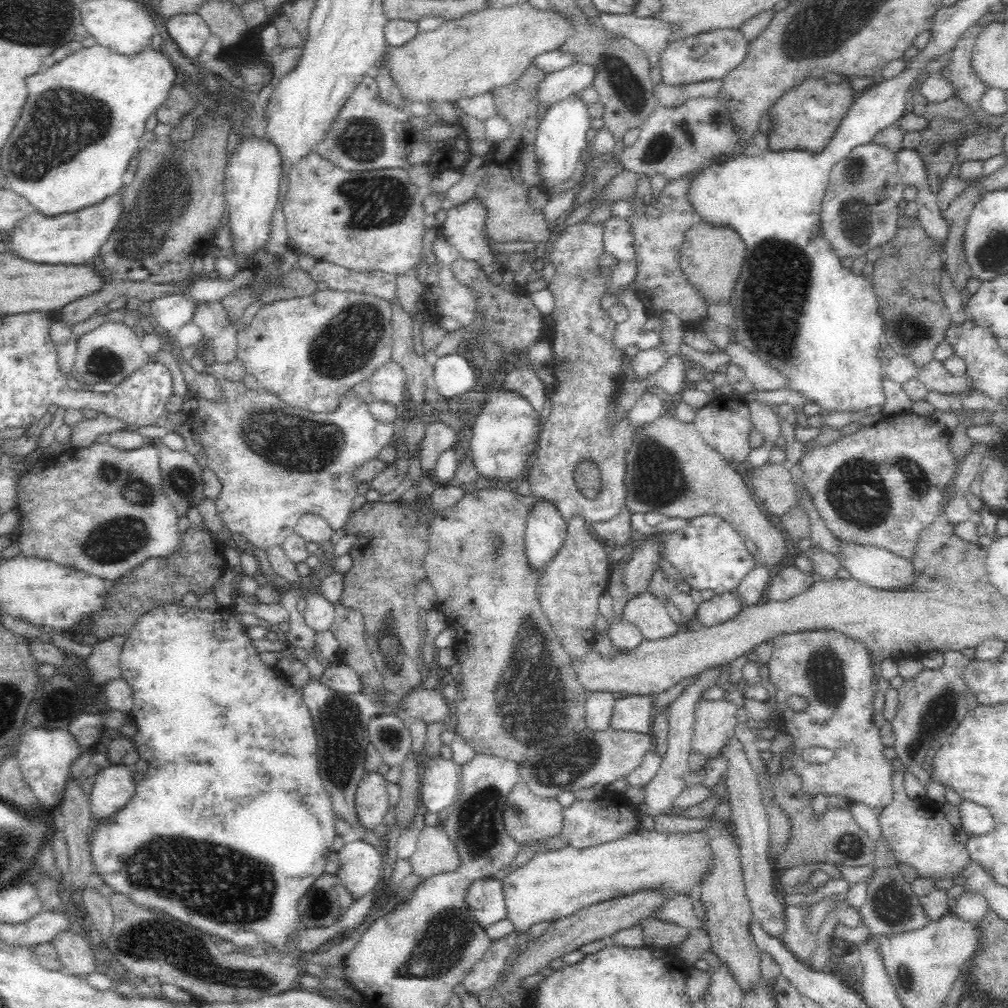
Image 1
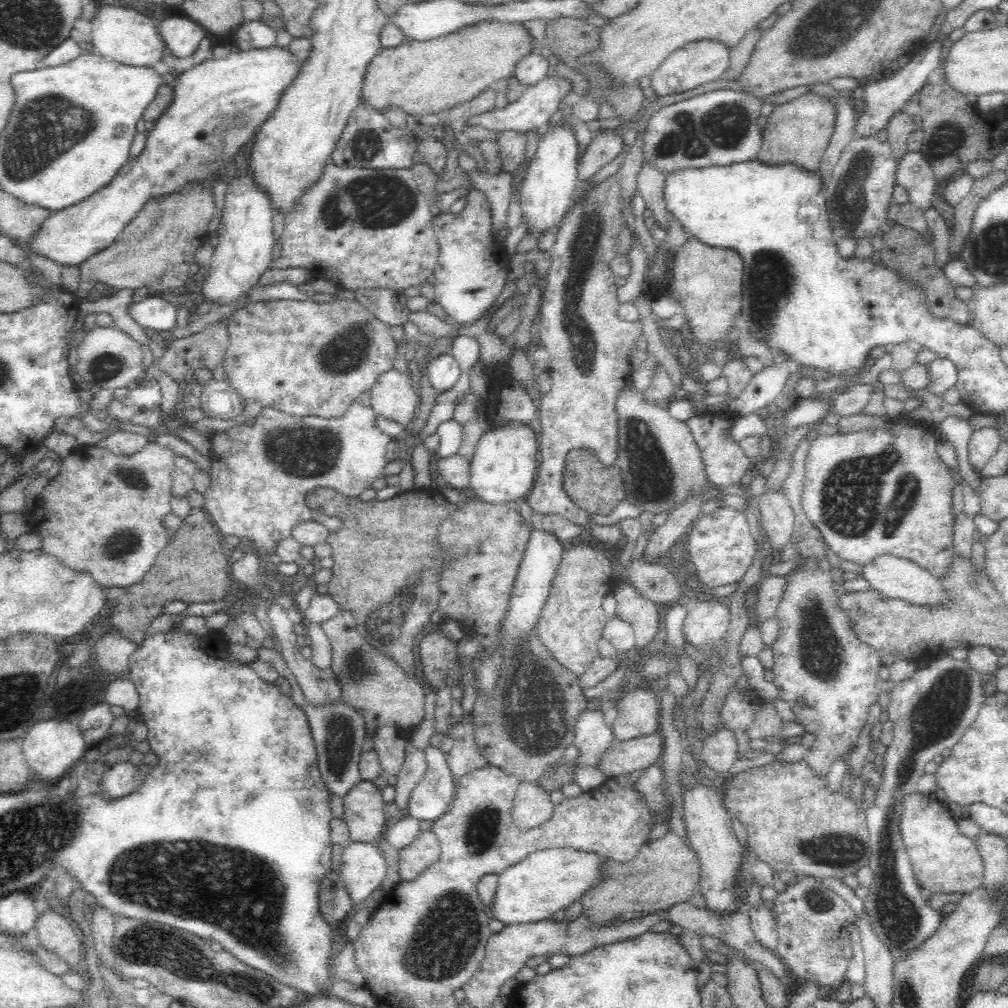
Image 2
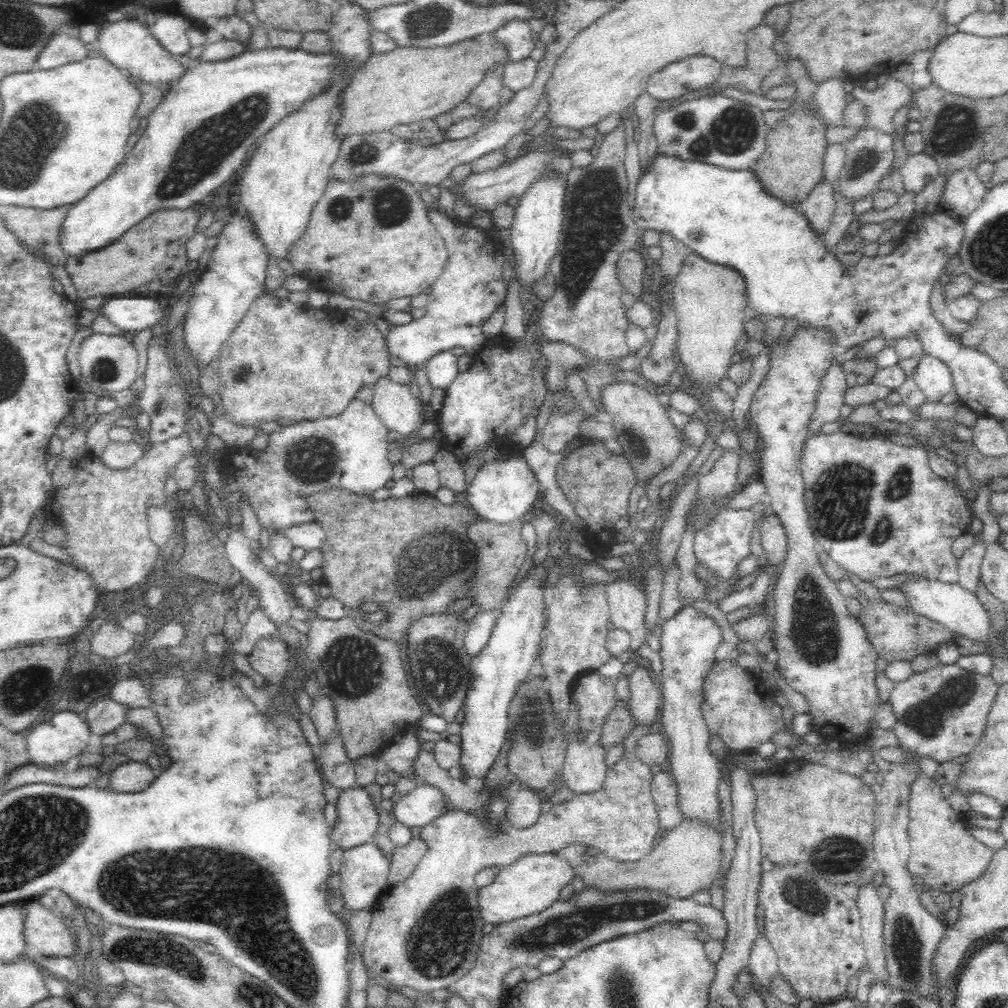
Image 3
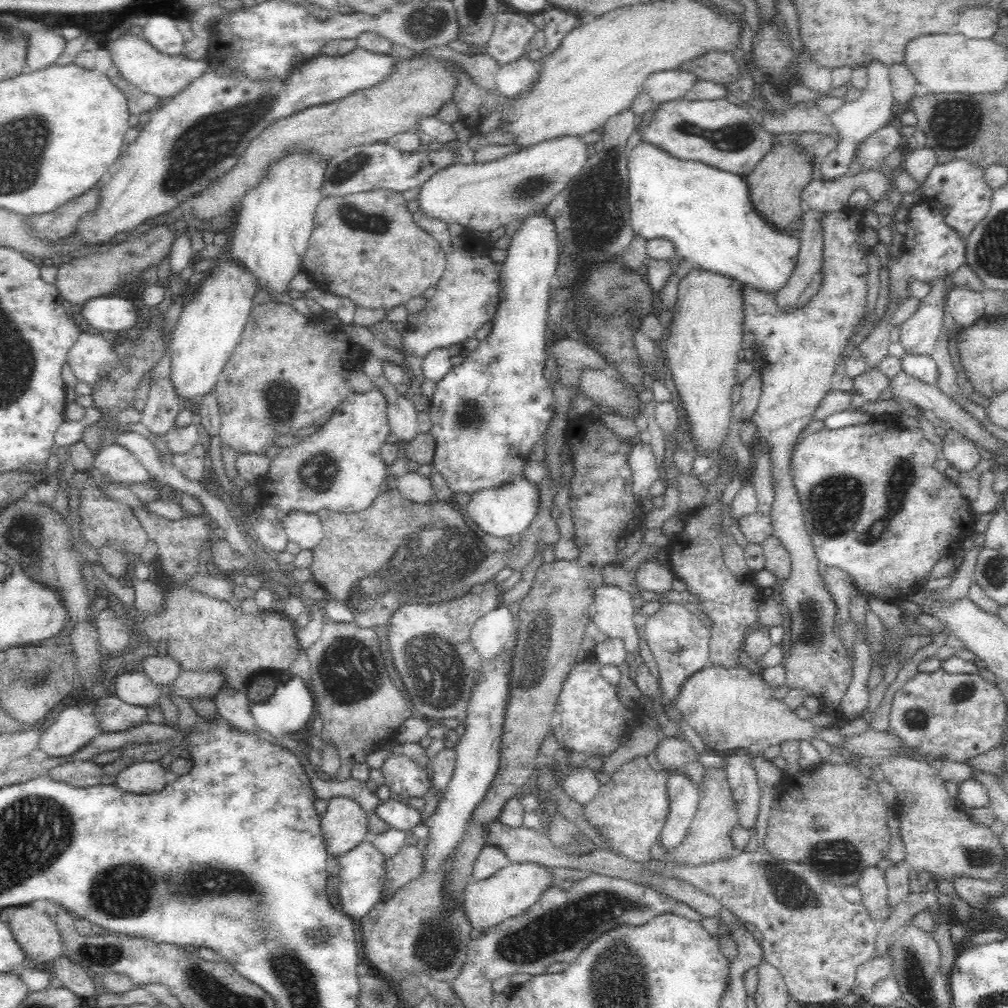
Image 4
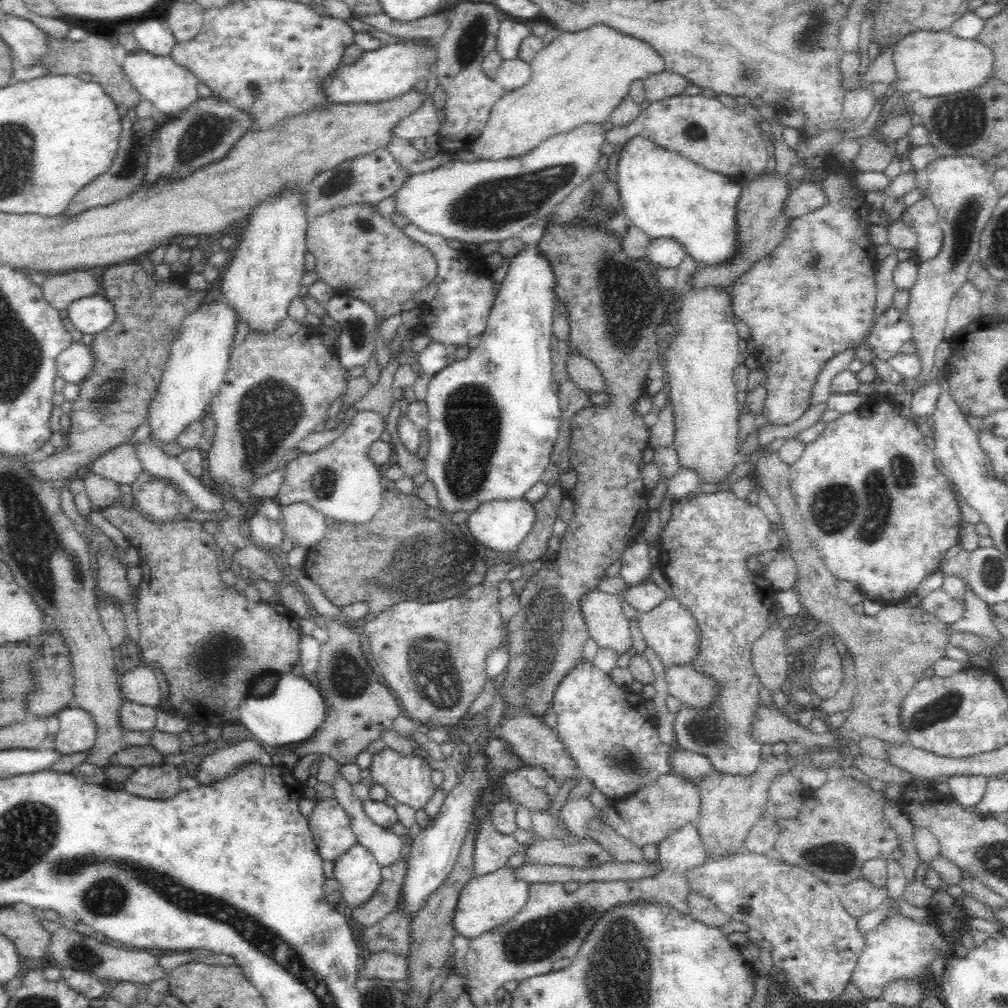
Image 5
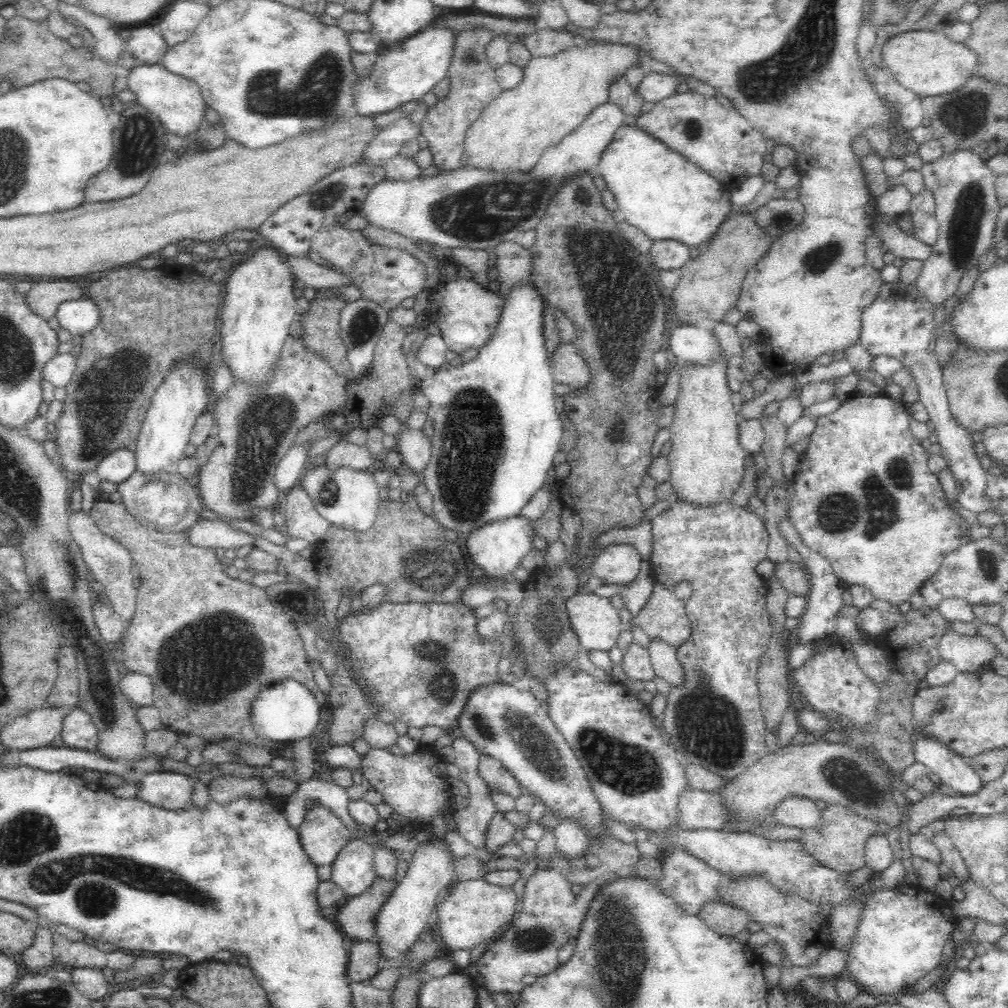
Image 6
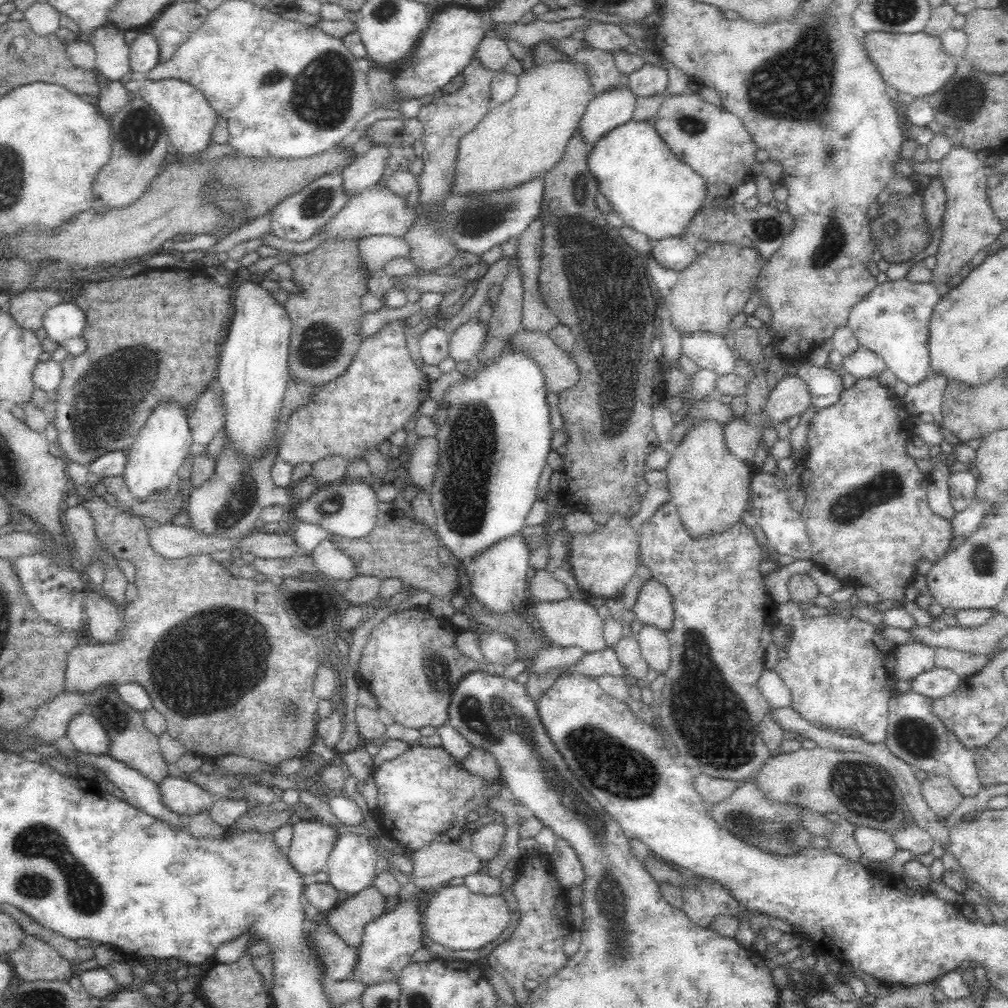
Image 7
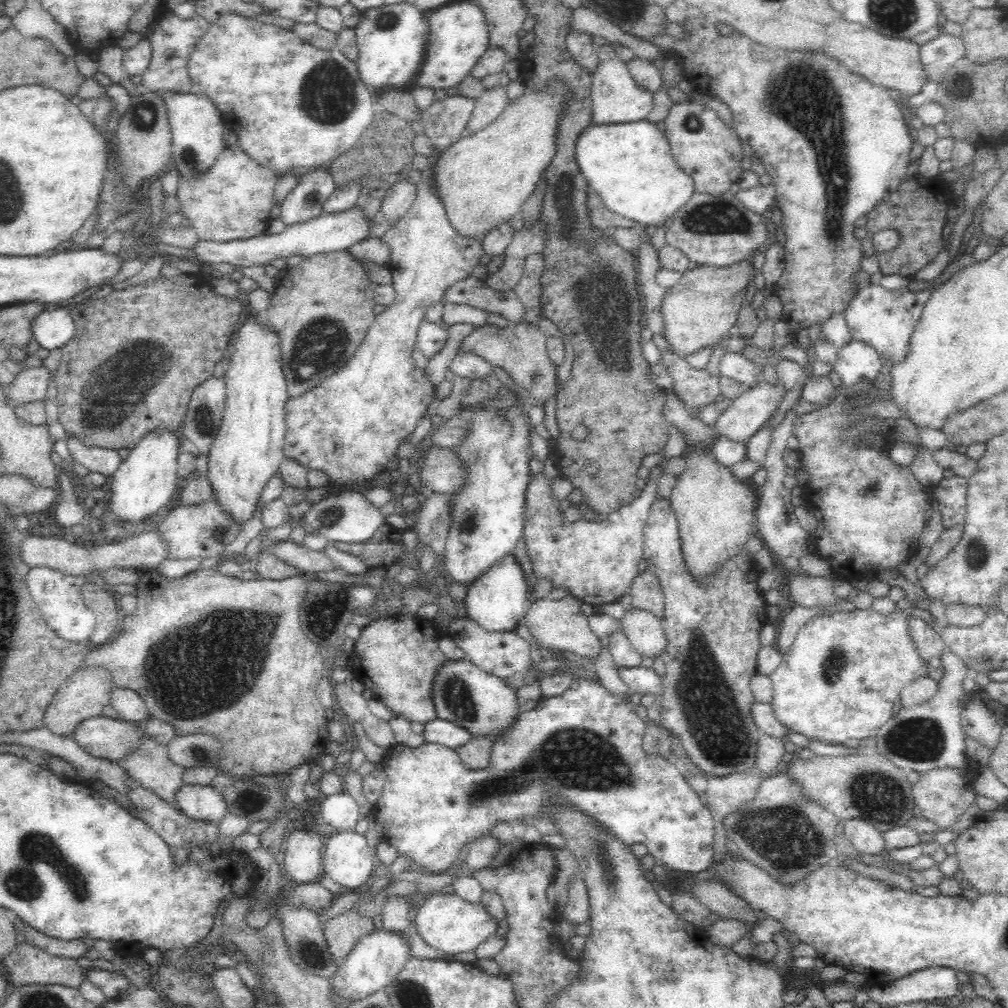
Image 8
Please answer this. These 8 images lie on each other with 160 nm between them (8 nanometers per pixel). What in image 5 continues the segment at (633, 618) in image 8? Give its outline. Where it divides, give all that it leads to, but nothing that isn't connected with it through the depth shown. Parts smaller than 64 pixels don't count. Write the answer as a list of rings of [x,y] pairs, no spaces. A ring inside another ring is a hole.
[[[672,665],[664,668],[669,694],[681,704],[692,708],[708,708],[716,696],[716,681],[696,672],[692,665]]]

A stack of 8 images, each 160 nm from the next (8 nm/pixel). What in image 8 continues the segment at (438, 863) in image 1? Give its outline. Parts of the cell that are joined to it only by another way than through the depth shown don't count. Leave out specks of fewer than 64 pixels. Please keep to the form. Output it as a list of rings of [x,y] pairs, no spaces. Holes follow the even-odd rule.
[[[350,910],[323,924],[326,945],[329,946],[330,954],[337,960],[338,965],[350,954],[359,938],[370,934],[372,930],[372,919]]]

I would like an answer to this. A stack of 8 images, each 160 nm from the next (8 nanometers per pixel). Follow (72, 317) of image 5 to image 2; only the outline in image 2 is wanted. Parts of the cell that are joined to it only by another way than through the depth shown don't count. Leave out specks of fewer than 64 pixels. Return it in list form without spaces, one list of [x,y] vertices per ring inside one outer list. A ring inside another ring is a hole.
[[[147,296],[140,302],[130,304],[128,313],[144,328],[151,328],[158,334],[160,331],[176,327],[177,306],[160,299],[158,296]]]

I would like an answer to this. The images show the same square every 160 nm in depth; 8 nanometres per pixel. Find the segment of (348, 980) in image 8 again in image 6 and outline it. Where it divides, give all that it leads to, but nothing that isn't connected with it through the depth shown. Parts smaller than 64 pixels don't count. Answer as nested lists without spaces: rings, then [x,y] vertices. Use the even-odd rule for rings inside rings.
[[[432,838],[416,848],[412,852],[412,862],[409,862],[406,876],[392,891],[390,898],[382,905],[374,918],[374,942],[381,947],[381,954],[385,962],[395,965],[402,956],[410,950],[410,947],[419,939],[422,930],[427,928],[430,922],[436,922],[432,917],[434,906],[440,901],[440,890],[449,888],[455,880],[455,864],[450,848],[444,846],[444,842],[438,838]]]

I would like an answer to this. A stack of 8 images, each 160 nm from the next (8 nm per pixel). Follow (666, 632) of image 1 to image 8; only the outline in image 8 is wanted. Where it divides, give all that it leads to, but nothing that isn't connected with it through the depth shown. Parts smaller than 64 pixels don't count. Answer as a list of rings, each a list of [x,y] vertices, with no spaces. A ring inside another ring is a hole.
[[[572,594],[556,600],[544,597],[528,602],[524,624],[540,649],[568,651],[588,659],[593,659],[601,653],[600,641],[590,631],[589,619],[580,611],[581,603],[581,600]]]

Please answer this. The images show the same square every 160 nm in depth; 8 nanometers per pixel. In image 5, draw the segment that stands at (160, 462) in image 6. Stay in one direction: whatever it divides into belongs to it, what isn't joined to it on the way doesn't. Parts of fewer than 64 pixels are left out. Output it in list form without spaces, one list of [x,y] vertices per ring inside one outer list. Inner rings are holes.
[[[212,300],[210,304],[192,312],[180,326],[171,353],[163,368],[161,381],[151,402],[147,419],[150,439],[162,447],[177,442],[178,435],[194,421],[207,414],[210,402],[218,394],[230,358],[232,340],[236,332],[237,315],[224,300]]]

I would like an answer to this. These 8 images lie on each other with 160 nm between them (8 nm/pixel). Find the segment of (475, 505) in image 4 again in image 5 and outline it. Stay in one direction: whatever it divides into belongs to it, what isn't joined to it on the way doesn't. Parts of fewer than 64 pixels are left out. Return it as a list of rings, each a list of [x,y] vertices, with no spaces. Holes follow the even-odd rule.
[[[496,500],[496,502],[486,502],[478,510],[471,512],[468,516],[468,535],[470,535],[476,544],[496,551],[500,557],[510,556],[510,553],[516,552],[520,544],[526,540],[530,534],[532,526],[535,524],[535,508],[526,500]]]

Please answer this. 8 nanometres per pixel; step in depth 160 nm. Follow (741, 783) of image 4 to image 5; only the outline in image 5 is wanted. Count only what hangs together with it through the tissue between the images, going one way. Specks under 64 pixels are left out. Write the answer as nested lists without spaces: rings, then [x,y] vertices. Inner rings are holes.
[[[700,489],[690,495],[676,499],[672,504],[672,516],[660,533],[660,550],[658,568],[670,583],[671,594],[679,600],[696,619],[700,627],[700,651],[692,668],[716,681],[716,696],[708,708],[692,708],[681,704],[674,713],[674,745],[698,753],[710,759],[711,767],[724,774],[749,777],[760,762],[761,742],[751,737],[755,712],[760,704],[760,681],[756,675],[751,650],[754,642],[761,638],[770,622],[773,601],[768,596],[767,585],[748,570],[749,557],[782,547],[782,536],[774,531],[764,512],[746,500],[736,498],[732,491],[718,491],[704,494]]]

